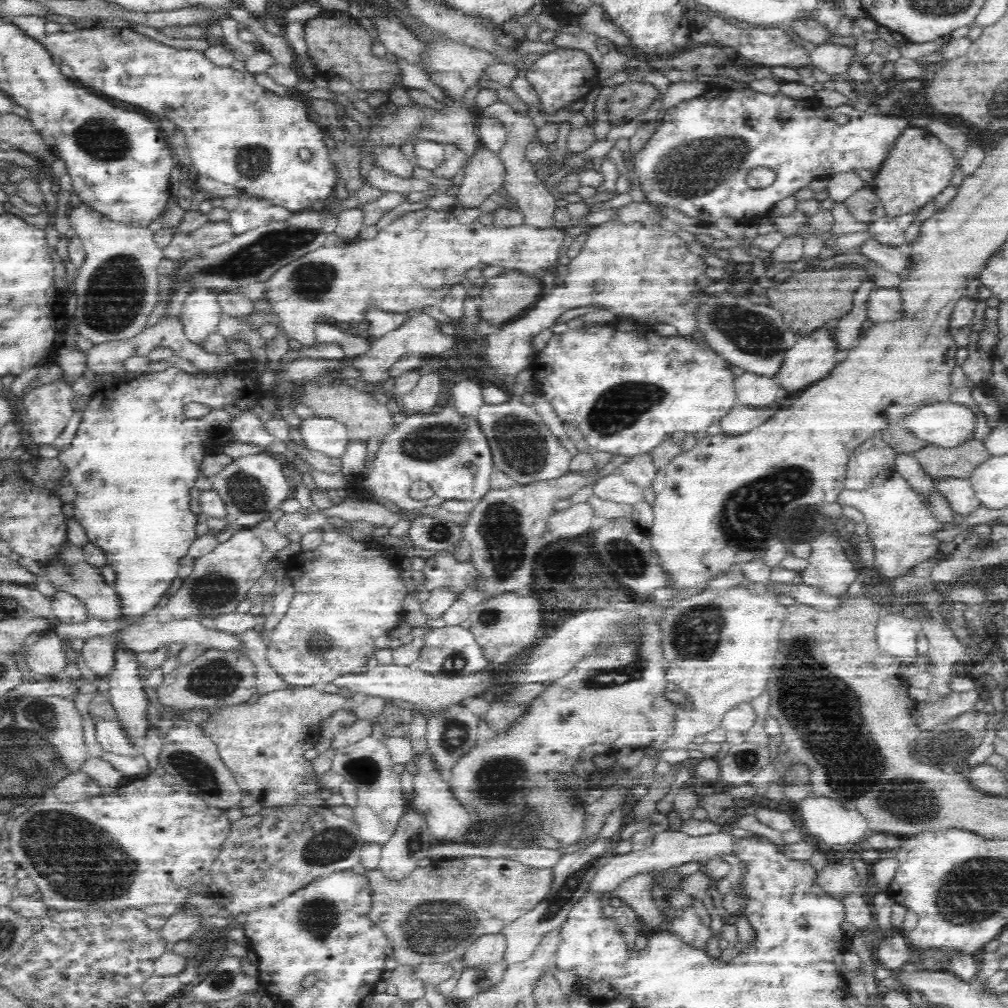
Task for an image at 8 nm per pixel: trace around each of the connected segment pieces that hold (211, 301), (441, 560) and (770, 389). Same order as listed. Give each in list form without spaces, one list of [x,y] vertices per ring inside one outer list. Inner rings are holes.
[[[200,288],[190,294],[182,308],[181,325],[184,337],[192,345],[202,348],[206,340],[217,333],[221,320],[221,310],[217,303],[216,292]]]
[[[442,551],[426,559],[426,566],[422,570],[424,582],[422,588],[431,592],[437,586],[450,583],[455,594],[469,588],[474,580],[474,568],[470,562],[458,562],[452,551]]]
[[[744,371],[733,376],[732,386],[738,403],[760,406],[778,400],[778,381],[766,375]]]

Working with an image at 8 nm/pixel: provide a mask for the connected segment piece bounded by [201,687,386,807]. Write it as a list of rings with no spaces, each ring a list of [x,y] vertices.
[[[288,688],[260,695],[254,704],[242,704],[236,708],[222,708],[218,712],[208,712],[209,717],[203,726],[205,735],[216,743],[224,764],[232,771],[238,785],[244,792],[256,796],[262,806],[280,806],[283,804],[302,803],[303,805],[324,806],[324,800],[318,800],[315,793],[320,786],[304,784],[304,777],[310,772],[310,761],[303,757],[303,752],[313,748],[321,734],[320,724],[336,712],[347,712],[358,720],[374,718],[382,714],[386,699],[379,696],[351,691],[348,696],[332,694],[316,688]]]

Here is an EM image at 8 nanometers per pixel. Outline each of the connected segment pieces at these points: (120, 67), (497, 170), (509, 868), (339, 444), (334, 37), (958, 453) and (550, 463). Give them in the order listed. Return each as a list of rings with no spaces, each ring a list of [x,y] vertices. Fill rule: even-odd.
[[[7,16],[7,21],[11,22],[18,30],[21,30],[26,37],[33,38],[36,43],[42,45],[50,55],[54,54],[62,59],[62,63],[70,65],[74,72],[73,79],[78,80],[78,83],[86,84],[87,88],[90,88],[92,91],[104,92],[106,96],[110,96],[110,98],[114,98],[114,100],[122,100],[122,102],[126,102],[126,104],[140,106],[140,108],[144,108],[144,110],[148,110],[148,112],[152,112],[152,114],[158,114],[158,116],[162,116],[162,118],[172,120],[172,122],[174,122],[180,130],[184,130],[186,136],[188,136],[187,148],[190,148],[192,164],[194,164],[198,176],[208,176],[208,178],[212,178],[212,180],[218,180],[218,182],[232,185],[240,190],[240,194],[254,194],[255,196],[266,198],[266,200],[272,202],[274,205],[288,209],[291,213],[312,208],[315,201],[326,201],[333,196],[336,186],[335,172],[326,160],[327,148],[323,141],[325,132],[321,130],[318,124],[314,124],[308,120],[306,108],[301,102],[291,97],[280,98],[265,90],[256,83],[255,76],[250,72],[240,72],[230,67],[220,68],[216,66],[216,64],[212,64],[212,62],[208,61],[208,59],[204,57],[203,52],[197,49],[162,46],[162,44],[156,44],[156,41],[137,33],[132,28],[96,27],[91,29],[77,29],[73,32],[58,31],[48,34],[45,29],[46,22],[44,18],[38,18],[37,16]]]
[[[480,143],[466,164],[458,200],[466,208],[478,208],[486,198],[496,197],[505,182],[506,163],[502,155]]]
[[[465,856],[446,859],[444,862],[432,862],[432,864],[427,867],[417,868],[404,882],[388,882],[388,880],[384,880],[384,878],[380,876],[378,869],[370,872],[368,876],[366,876],[366,874],[363,875],[368,878],[368,884],[371,887],[372,906],[368,913],[369,919],[372,920],[374,924],[377,924],[378,928],[382,929],[387,940],[388,952],[394,957],[394,960],[398,962],[399,966],[407,965],[411,968],[420,963],[451,964],[454,960],[462,958],[469,944],[473,943],[477,938],[486,936],[486,934],[504,933],[504,930],[510,926],[510,924],[521,919],[522,916],[528,914],[531,910],[534,910],[542,900],[548,898],[554,884],[554,871],[551,868],[532,868],[509,858],[488,858],[483,856]]]
[[[312,416],[298,424],[302,442],[306,448],[326,454],[332,459],[340,459],[348,443],[345,424],[332,417]]]
[[[324,11],[306,22],[305,44],[307,51],[317,62],[318,73],[326,77],[340,76],[352,83],[357,91],[382,90],[389,93],[399,79],[401,70],[394,62],[388,62],[377,50],[374,40],[347,11]]]
[[[970,437],[962,444],[950,448],[928,444],[913,452],[911,457],[930,478],[970,478],[974,469],[988,460],[991,454],[984,443]]]
[[[513,397],[501,404],[484,403],[473,419],[488,443],[493,470],[507,474],[516,485],[556,480],[569,473],[572,453],[552,434],[547,424],[520,397]]]

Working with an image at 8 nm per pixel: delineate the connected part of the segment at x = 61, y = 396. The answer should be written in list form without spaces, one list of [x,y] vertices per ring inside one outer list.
[[[62,379],[38,385],[22,398],[31,434],[29,441],[51,445],[74,412],[70,384]]]

